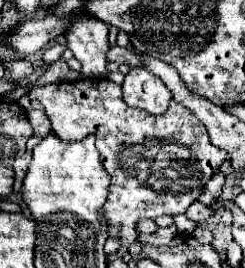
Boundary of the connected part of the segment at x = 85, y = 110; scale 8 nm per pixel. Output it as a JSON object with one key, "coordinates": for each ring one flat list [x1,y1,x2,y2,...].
{"coordinates":[[93,78,93,80,79,80,71,84,49,84,37,90,31,90,29,96,33,96,45,110,45,114,51,120,51,126,55,134,66,142,81,141,89,134,97,136,97,150,101,154,101,162,109,168,111,186,109,196,103,206,103,214,107,220,109,236,117,238,121,246,129,246,137,242,137,222,141,218,155,220,157,216,169,214,185,214,187,208,199,198,203,184,219,170,221,162,227,158,227,154,221,148,215,148,207,136,205,126,199,118,195,118,191,112,187,112,181,104,171,100,169,108,161,116,153,116,149,112,143,112,139,108,131,108,123,102,121,86,111,82,109,78]]}

